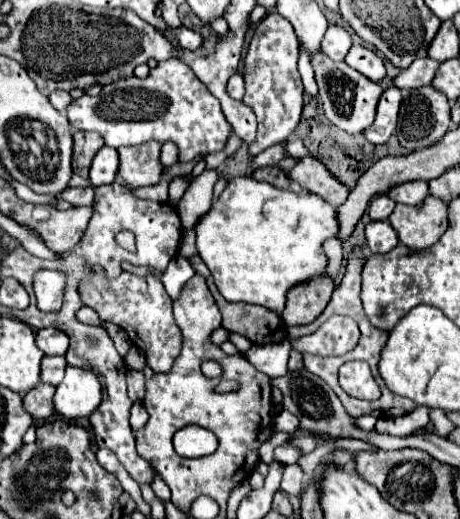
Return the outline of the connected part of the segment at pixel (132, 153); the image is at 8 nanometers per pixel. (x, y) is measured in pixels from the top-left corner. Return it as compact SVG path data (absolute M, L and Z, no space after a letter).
M146 143L140 147L120 147L120 167L118 175L132 187L154 185L160 179L162 165L160 165L160 143Z

